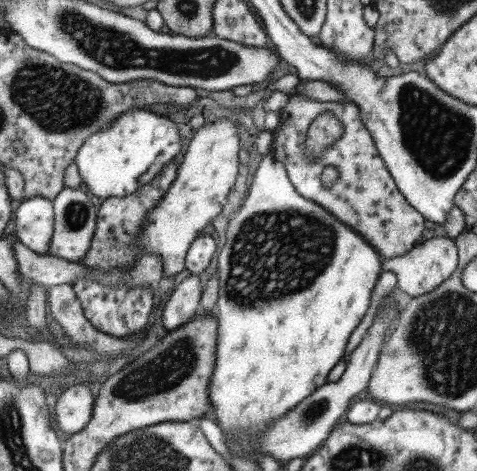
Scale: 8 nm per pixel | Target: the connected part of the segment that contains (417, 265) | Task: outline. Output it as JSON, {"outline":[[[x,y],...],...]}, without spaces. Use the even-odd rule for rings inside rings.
{"outline":[[[442,234],[436,235],[430,239],[425,239],[420,244],[415,244],[401,256],[394,256],[393,258],[382,257],[380,270],[393,272],[397,277],[396,287],[411,298],[415,298],[437,289],[441,282],[444,282],[445,279],[452,275],[458,265],[457,251],[453,239],[449,239]]]}

